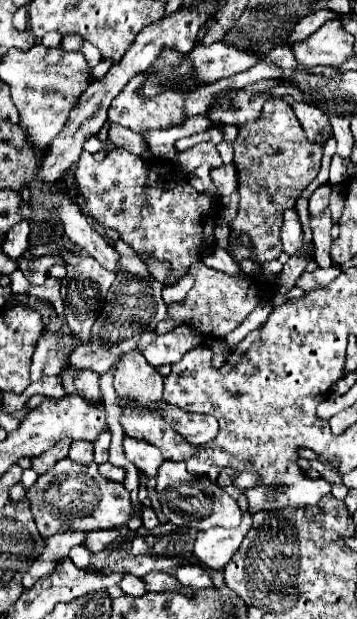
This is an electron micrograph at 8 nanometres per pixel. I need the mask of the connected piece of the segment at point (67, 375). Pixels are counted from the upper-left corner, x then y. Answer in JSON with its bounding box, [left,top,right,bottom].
[60,363,102,403]

